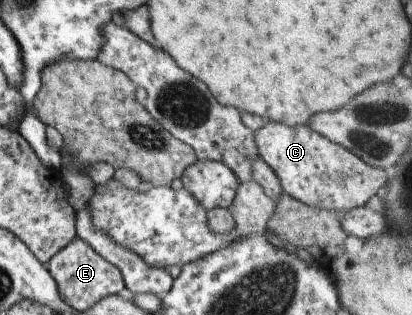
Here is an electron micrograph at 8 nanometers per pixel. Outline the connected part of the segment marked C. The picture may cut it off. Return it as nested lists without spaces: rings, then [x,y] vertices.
[[[267,121],[254,131],[254,143],[259,158],[279,179],[281,192],[309,207],[346,212],[363,206],[387,181],[385,170],[367,165],[306,125],[286,127],[283,123]]]

